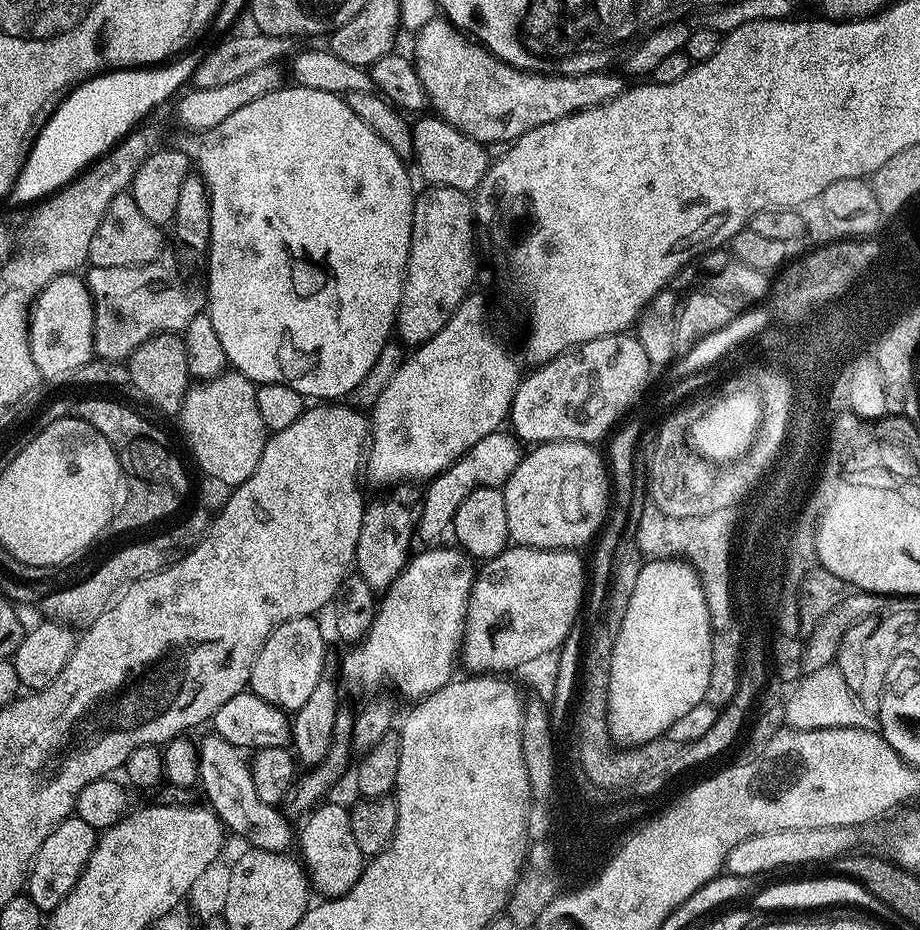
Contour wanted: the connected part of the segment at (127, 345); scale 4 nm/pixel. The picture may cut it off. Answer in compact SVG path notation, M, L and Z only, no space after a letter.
M157 258L149 264L137 264L131 268L92 268L86 283L94 297L96 330L94 352L99 359L124 362L142 342L161 334L180 334L187 326L189 317L180 316L188 308L188 296L180 284L172 284L178 264L175 259Z

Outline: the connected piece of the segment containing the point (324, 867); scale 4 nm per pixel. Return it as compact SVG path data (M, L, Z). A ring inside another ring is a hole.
M324 802L311 813L312 816L298 832L299 855L306 869L311 887L321 892L321 897L335 898L344 896L355 886L364 871L366 857L361 852L358 842L354 842L352 818L347 807ZM304 855L304 856L303 856Z

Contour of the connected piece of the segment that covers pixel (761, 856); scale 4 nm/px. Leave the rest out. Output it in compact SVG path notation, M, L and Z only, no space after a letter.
M807 828L758 834L731 848L725 869L729 875L751 878L762 872L772 872L775 868L788 868L791 864L812 864L815 860L832 862L852 848L852 835L851 828Z

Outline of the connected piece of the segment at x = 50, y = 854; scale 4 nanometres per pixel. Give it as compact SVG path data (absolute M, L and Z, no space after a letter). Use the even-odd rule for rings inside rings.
M73 814L63 820L42 842L38 854L32 860L26 881L26 895L41 912L51 913L52 909L64 901L66 894L70 894L70 890L76 885L76 879L84 872L97 839L97 829L86 826L86 822L82 822Z

